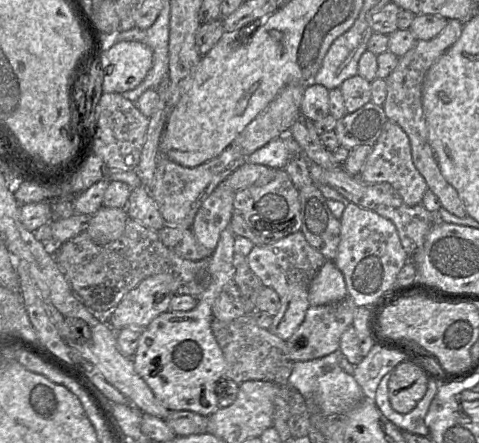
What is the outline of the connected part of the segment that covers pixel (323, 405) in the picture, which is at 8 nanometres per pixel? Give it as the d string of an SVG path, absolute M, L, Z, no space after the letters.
M336 351L307 361L296 361L288 378L288 386L298 390L304 397L309 412L320 411L325 416L344 413L365 399L365 395L353 377L339 366L340 357L345 357L342 352Z

